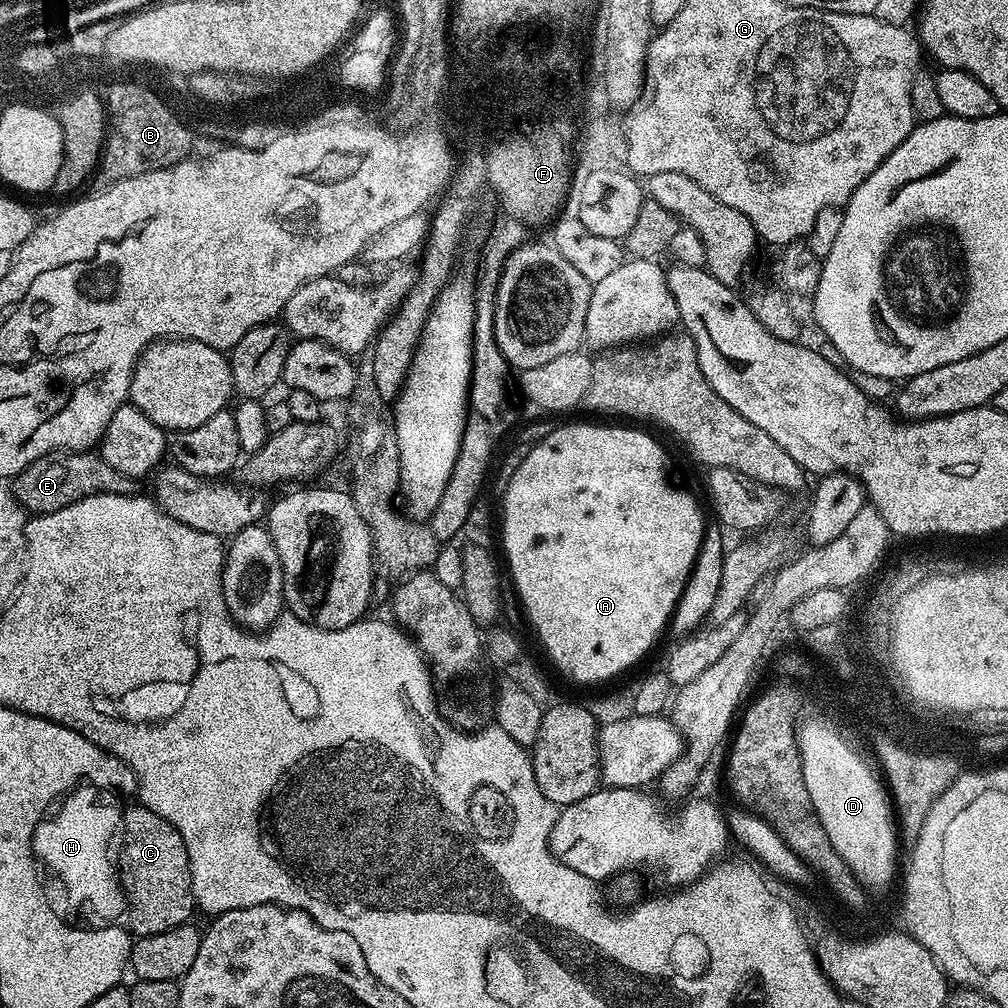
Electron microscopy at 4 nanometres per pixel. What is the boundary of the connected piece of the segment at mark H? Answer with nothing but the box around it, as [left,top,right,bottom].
[28,778,126,936]

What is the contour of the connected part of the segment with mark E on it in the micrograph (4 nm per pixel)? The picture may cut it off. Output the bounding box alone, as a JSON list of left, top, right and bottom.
[11,451,137,516]

